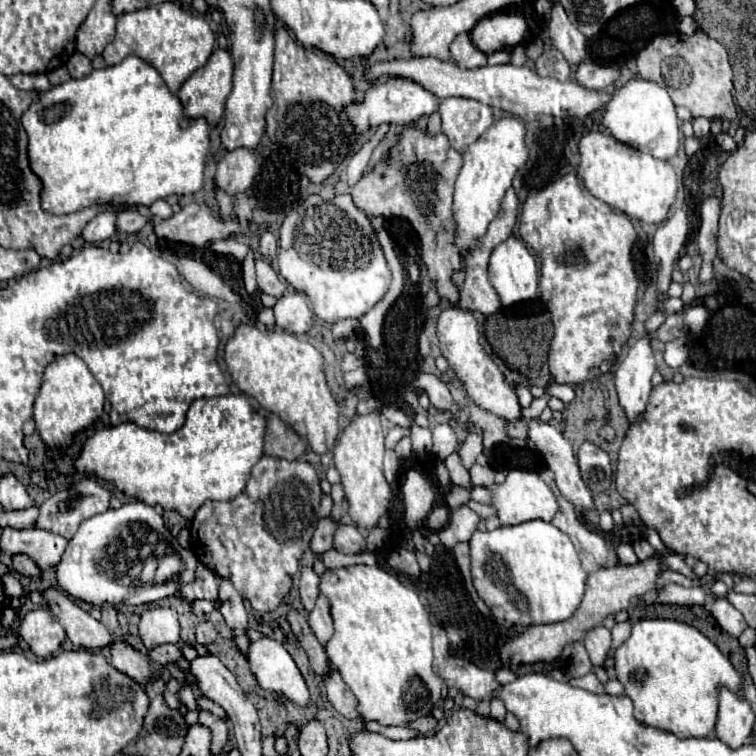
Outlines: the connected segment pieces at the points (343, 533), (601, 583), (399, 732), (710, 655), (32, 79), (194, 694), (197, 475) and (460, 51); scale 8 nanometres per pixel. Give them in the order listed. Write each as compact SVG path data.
M342 524L334 536L334 548L342 554L360 554L366 548L366 540L356 526Z
M652 556L644 562L638 562L634 566L612 566L612 568L600 568L594 574L588 576L586 580L586 594L576 608L576 612L564 620L564 622L554 622L554 624L540 624L540 626L530 626L522 634L510 638L502 648L500 648L500 658L506 664L532 664L532 662L552 662L560 656L562 648L566 644L572 644L576 640L582 640L582 636L592 630L594 626L600 626L606 616L616 614L620 610L628 608L628 602L636 596L644 596L650 590L656 590L656 578L660 570L664 568L660 556Z
M376 721L365 723L365 727L372 732L382 734L393 740L406 740L418 736L415 731L409 728L403 726L383 726Z
M638 620L630 638L614 652L618 680L634 702L638 722L668 730L678 738L706 738L714 732L720 686L744 696L742 676L700 630L676 620Z
M16 74L10 78L10 82L18 90L48 90L50 88L46 74Z
M192 684L192 686L182 686L182 690L180 690L180 702L186 704L188 710L196 710L196 708L198 708L198 706L196 706L196 698L198 698L198 696L202 696L202 692L200 692L200 688L198 688L196 684Z
M244 394L198 398L192 402L184 426L174 434L142 430L134 422L124 422L114 428L96 430L94 436L90 436L84 442L82 456L76 460L76 468L80 472L94 472L106 482L112 482L126 496L138 498L148 506L160 504L164 510L176 510L188 522L192 522L196 510L206 500L234 500L246 488L250 470L264 456L266 426L268 422L264 412Z
M460 34L456 36L456 40L452 42L450 46L450 58L456 66L462 66L466 70L472 70L472 68L478 68L478 66L486 66L486 54L480 52L468 34Z

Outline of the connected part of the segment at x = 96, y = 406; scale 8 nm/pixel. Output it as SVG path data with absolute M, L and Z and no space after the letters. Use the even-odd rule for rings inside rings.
M76 354L56 358L44 370L44 382L34 404L34 422L42 442L46 444L46 458L48 460L64 458L64 450L72 446L74 436L90 428L102 416L102 410L104 410L104 392L98 380L88 370L88 366Z

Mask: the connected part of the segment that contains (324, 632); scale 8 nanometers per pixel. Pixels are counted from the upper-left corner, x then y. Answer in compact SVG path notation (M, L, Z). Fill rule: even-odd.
M318 596L314 610L308 614L308 624L312 628L312 632L316 634L316 638L320 640L322 646L326 646L326 642L330 640L334 628L332 628L332 616L330 616L330 604L326 600L326 596Z

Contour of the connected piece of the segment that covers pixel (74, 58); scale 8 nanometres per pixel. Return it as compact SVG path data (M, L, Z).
M74 52L72 56L70 56L70 60L68 60L68 70L70 70L70 76L72 78L84 78L86 74L90 74L94 68L92 68L92 62L84 56L84 54L80 54L80 52Z

